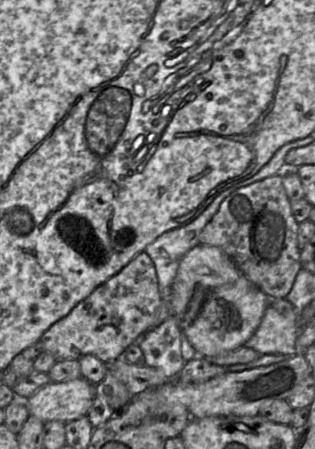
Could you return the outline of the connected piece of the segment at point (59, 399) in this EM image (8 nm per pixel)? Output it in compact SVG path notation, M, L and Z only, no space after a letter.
M83 377L62 382L50 382L23 400L31 415L42 422L58 420L67 423L87 416L95 398L95 385Z

